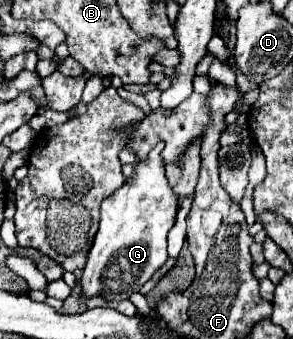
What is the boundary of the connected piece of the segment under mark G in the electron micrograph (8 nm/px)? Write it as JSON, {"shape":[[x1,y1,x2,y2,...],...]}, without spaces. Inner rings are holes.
{"shape":[[158,143,150,151,148,161,136,165,134,177,128,179,116,193,112,193,112,197,108,197,102,203,100,225,80,277,82,301,88,301,96,295,100,295,106,301,130,299,130,295,138,293,142,285,154,275,154,271,158,271,166,263,166,235,176,221,178,199,164,175,164,163,160,157,162,147,164,143]]}

